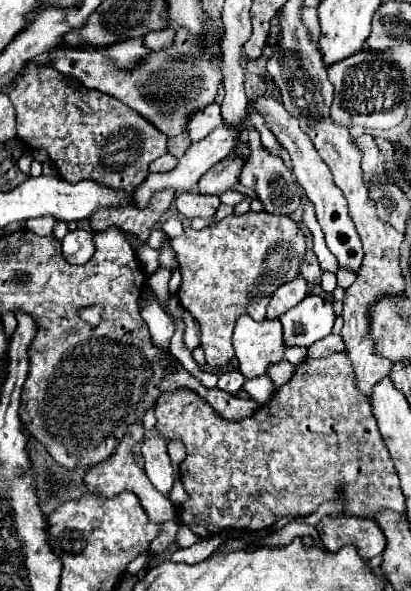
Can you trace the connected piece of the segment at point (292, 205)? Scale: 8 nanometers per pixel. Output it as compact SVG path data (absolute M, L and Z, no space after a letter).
M248 128L248 148L250 148L250 156L244 164L240 182L256 192L256 196L264 204L264 210L270 212L270 214L286 216L286 214L292 214L294 210L298 210L300 204L302 204L302 190L298 190L296 178L286 168L282 158L266 152L266 148L260 142L260 134L256 132L256 128Z

